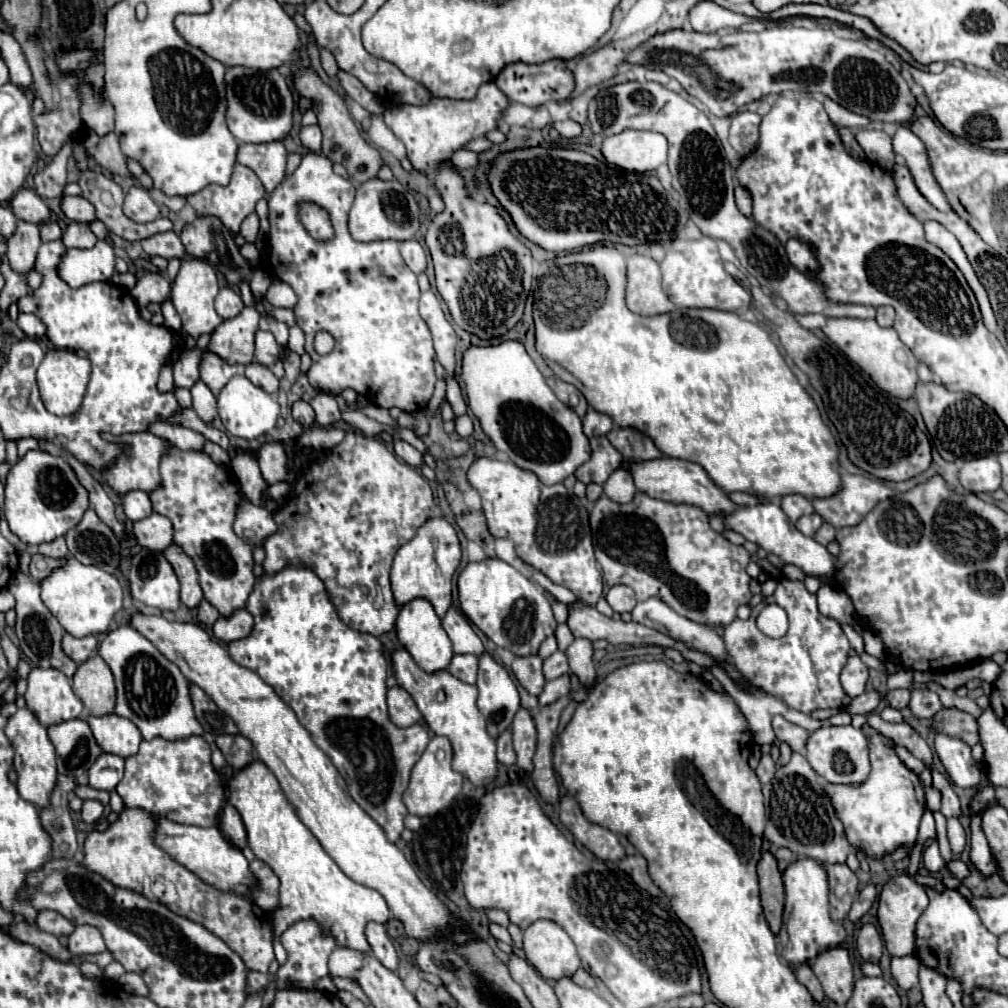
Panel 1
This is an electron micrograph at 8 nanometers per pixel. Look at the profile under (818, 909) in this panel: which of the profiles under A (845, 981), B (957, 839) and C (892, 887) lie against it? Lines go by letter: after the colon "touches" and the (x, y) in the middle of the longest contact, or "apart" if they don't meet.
A: touches (825, 950)
B: apart
C: apart

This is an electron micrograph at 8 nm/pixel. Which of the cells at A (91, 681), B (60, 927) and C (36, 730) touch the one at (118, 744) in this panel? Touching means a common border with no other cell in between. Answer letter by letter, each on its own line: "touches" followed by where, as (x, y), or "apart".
A: touches (100, 715)
B: apart
C: apart

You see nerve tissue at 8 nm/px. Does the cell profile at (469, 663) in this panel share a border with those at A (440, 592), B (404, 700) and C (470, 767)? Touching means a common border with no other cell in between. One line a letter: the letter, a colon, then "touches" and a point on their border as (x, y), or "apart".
A: apart
B: apart
C: touches (459, 678)

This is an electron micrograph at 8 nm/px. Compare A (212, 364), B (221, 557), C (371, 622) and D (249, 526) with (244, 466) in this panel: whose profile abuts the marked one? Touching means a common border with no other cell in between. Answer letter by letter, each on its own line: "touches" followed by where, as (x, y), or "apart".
A: apart
B: touches (235, 481)
C: touches (289, 493)
D: touches (251, 500)

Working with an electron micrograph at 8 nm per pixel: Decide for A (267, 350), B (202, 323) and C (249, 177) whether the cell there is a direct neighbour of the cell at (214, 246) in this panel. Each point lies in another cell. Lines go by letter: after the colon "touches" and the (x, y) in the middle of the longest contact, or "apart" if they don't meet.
A: apart
B: touches (207, 261)
C: touches (218, 218)

